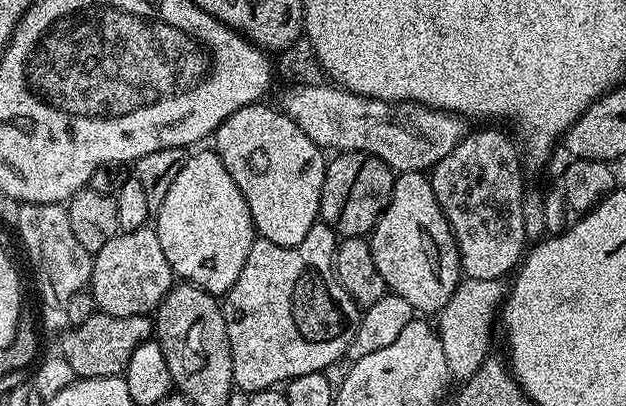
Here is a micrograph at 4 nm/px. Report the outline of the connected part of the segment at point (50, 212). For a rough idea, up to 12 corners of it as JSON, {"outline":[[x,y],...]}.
{"outline":[[59,202],[16,214],[36,282],[60,304],[92,281],[93,254]]}

